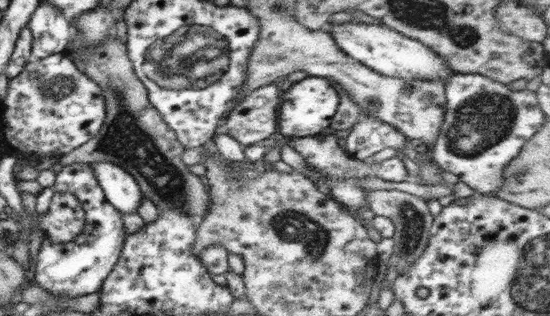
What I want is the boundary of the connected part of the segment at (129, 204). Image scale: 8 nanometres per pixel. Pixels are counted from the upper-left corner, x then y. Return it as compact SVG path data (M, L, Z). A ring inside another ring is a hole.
M94 162L90 167L94 170L106 199L118 211L122 214L137 211L143 201L143 193L128 172L110 162Z

